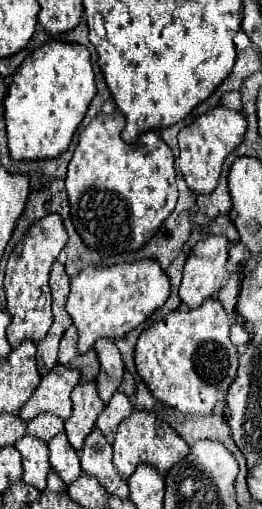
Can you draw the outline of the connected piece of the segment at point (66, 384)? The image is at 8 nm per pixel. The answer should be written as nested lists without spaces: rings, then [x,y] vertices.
[[[55,365],[39,383],[31,399],[23,405],[21,417],[25,421],[35,419],[39,413],[51,411],[59,419],[67,421],[71,417],[71,391],[79,383],[79,371]]]

